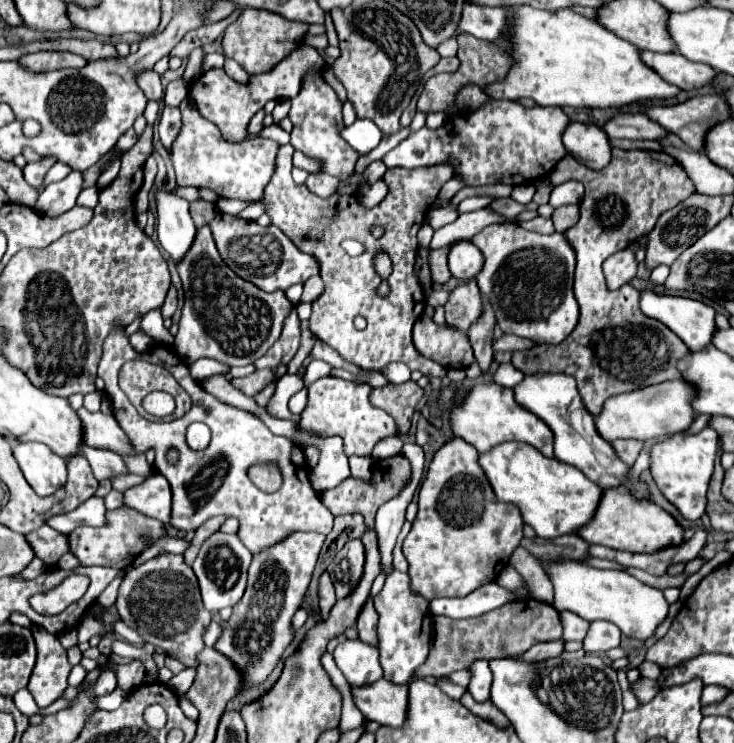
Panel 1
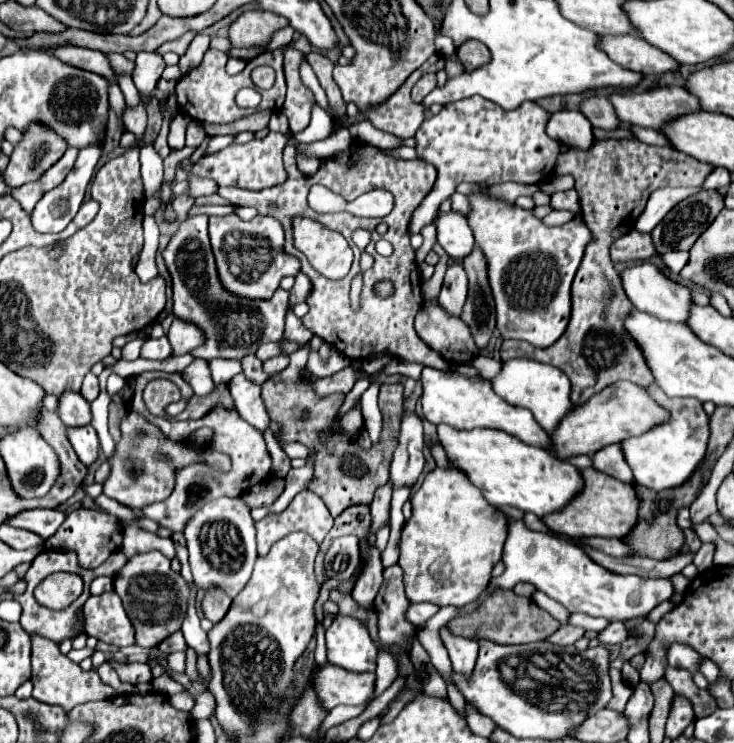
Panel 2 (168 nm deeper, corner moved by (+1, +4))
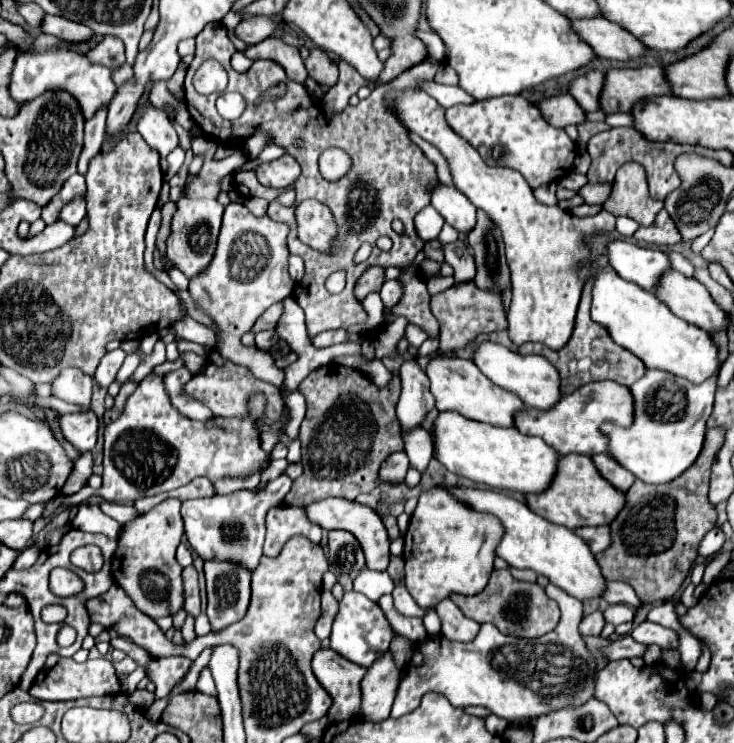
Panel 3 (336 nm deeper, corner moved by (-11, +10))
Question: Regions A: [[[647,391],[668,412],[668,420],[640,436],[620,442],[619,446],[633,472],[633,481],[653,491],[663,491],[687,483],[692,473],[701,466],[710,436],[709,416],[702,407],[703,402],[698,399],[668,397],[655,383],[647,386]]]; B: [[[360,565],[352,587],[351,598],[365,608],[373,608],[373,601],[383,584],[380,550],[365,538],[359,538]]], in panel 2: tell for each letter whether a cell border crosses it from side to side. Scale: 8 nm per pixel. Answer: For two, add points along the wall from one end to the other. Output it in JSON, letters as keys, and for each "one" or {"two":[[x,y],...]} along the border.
{"A":"one","B":"one"}

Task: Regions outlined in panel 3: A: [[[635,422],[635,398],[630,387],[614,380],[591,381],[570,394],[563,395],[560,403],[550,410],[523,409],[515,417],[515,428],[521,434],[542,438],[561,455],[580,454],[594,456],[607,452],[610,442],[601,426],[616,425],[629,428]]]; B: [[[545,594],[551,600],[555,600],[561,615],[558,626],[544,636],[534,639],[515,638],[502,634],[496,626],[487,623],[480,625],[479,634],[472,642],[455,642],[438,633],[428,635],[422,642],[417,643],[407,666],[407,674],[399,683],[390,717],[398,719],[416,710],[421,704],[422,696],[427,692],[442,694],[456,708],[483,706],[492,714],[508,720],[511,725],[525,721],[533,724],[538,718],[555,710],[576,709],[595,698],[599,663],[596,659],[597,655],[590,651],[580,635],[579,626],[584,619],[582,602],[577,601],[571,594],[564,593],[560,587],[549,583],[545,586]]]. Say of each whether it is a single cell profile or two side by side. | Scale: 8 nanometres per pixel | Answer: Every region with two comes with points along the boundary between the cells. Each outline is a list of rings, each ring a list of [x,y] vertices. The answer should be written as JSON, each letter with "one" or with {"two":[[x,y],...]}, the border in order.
{"A":"one","B":"one"}

